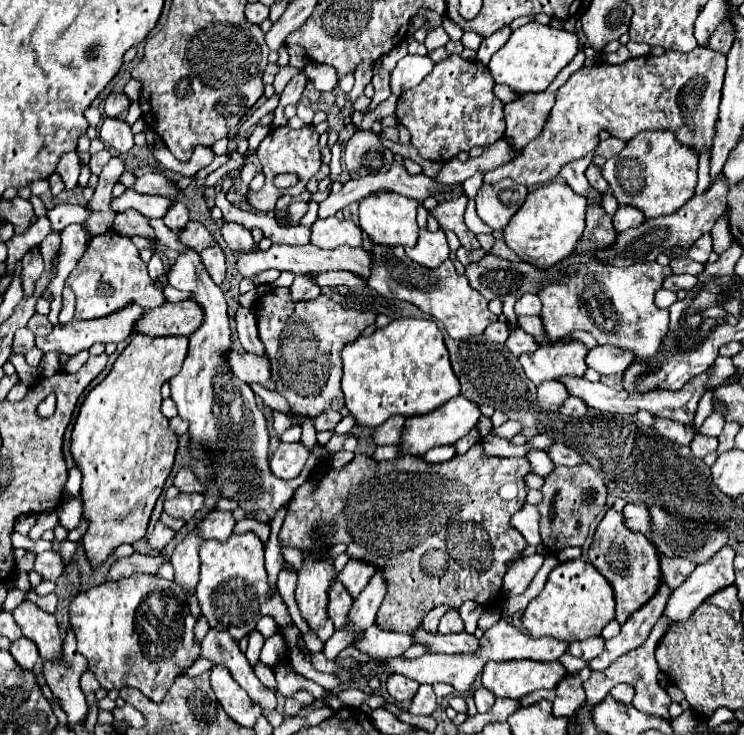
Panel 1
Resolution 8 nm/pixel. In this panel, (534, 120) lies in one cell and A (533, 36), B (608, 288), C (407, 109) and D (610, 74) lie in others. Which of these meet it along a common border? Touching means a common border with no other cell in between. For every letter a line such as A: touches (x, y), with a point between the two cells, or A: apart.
A: touches (554, 78)
B: apart
C: touches (505, 121)
D: touches (551, 108)

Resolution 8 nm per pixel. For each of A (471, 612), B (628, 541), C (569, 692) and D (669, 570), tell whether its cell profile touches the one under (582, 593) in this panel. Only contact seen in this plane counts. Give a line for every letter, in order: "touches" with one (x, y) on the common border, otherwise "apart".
A: apart
B: touches (609, 583)
C: apart
D: apart

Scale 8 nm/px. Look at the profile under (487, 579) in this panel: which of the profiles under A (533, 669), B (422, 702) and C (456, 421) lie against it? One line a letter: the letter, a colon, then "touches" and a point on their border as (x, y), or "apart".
A: apart
B: apart
C: touches (411, 455)

